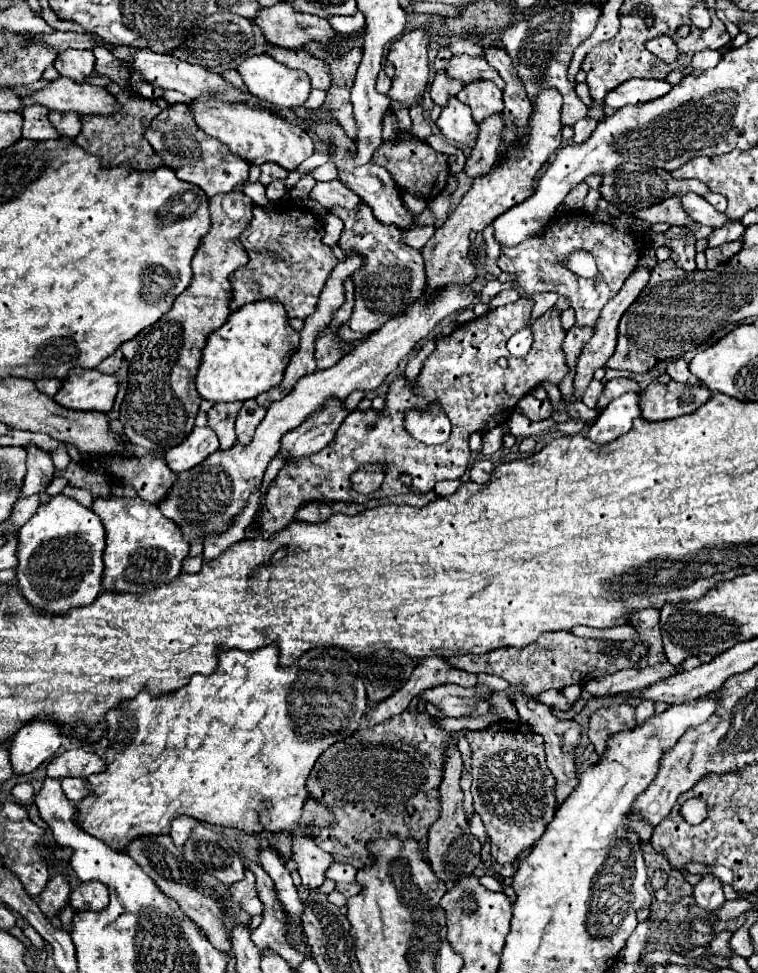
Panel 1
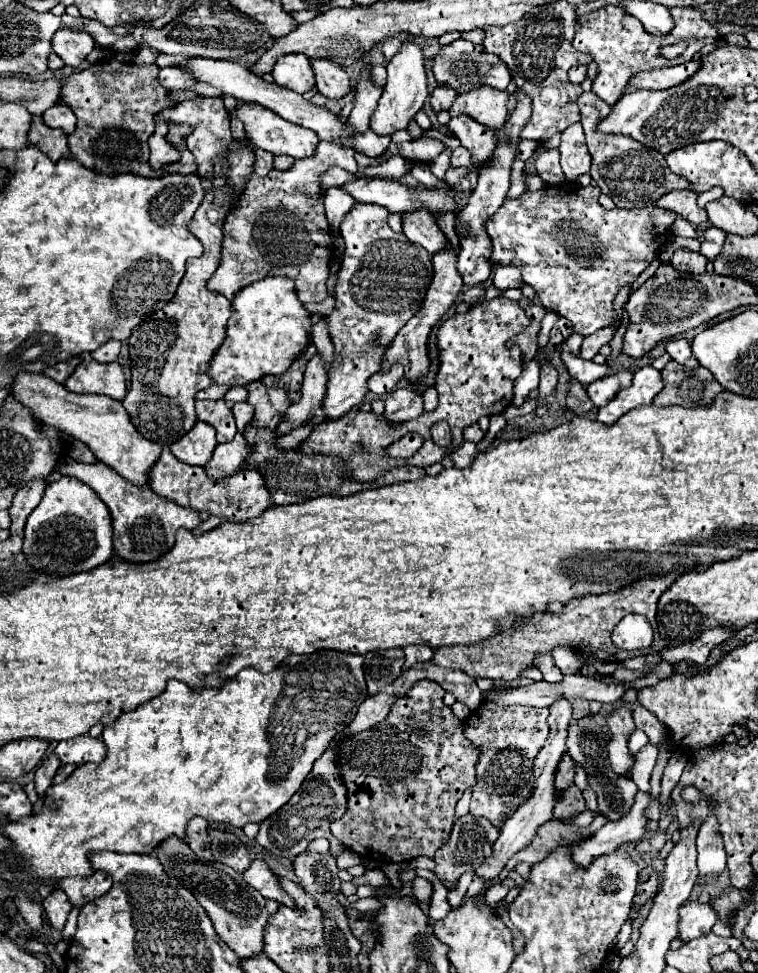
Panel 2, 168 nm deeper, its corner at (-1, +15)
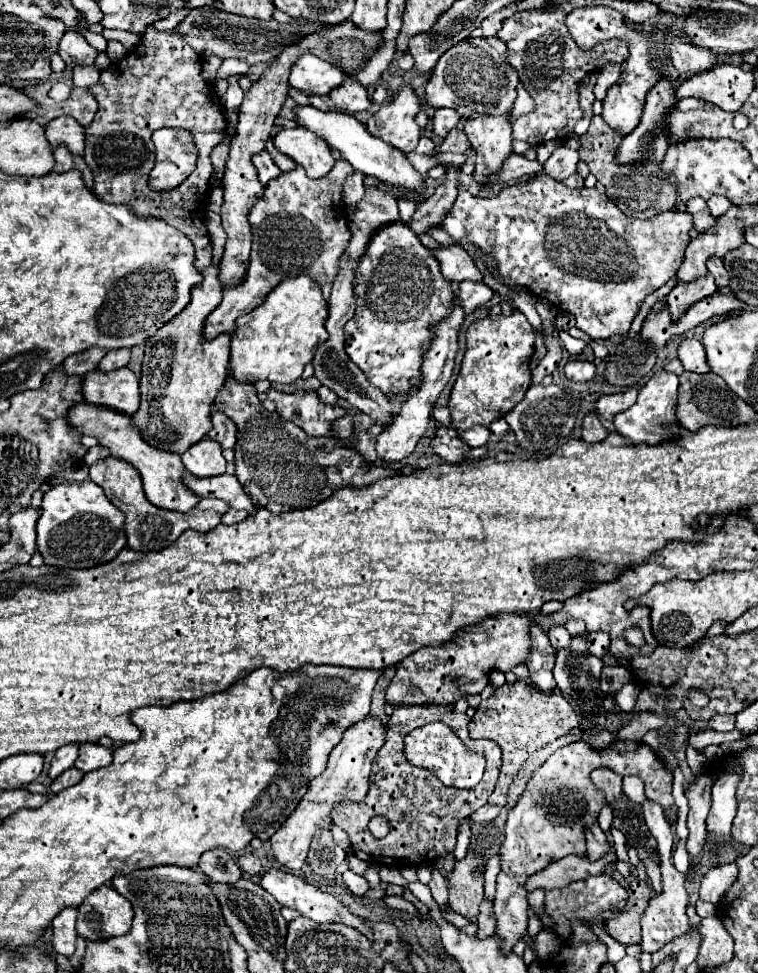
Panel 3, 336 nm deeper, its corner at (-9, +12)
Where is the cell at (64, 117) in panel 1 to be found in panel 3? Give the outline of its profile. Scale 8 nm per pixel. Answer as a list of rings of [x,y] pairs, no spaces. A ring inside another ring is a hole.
[[[61,116],[57,120],[51,120],[45,126],[45,136],[47,136],[51,148],[57,148],[57,146],[65,144],[69,148],[69,152],[73,152],[75,156],[83,156],[85,154],[83,152],[85,150],[83,128],[71,116]]]

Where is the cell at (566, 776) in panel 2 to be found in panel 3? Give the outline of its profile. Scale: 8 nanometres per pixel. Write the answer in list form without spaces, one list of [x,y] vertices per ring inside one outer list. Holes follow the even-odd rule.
[[[615,740],[603,750],[593,750],[589,744],[573,742],[557,752],[553,752],[529,778],[525,792],[513,806],[505,824],[505,840],[501,844],[501,872],[497,876],[497,896],[493,902],[497,918],[497,934],[501,938],[501,952],[511,954],[513,946],[527,934],[527,892],[521,884],[535,872],[543,870],[555,860],[561,860],[569,854],[585,856],[585,830],[597,824],[601,808],[607,804],[603,792],[591,782],[589,774],[595,768],[609,768],[615,774],[637,774],[645,782],[647,798],[671,808],[671,784],[673,774],[665,768],[663,760],[645,744]]]

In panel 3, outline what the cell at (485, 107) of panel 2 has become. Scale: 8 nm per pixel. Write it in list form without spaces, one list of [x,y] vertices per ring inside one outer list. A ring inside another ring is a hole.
[[[481,116],[481,120],[465,120],[463,130],[477,150],[473,180],[489,184],[489,176],[497,174],[513,152],[511,124],[505,116]]]

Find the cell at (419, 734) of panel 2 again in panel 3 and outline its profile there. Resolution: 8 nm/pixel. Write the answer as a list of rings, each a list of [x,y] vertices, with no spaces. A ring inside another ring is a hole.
[[[395,706],[389,726],[385,726],[385,744],[379,748],[377,758],[373,762],[373,772],[371,772],[371,786],[363,802],[343,800],[338,808],[332,812],[333,824],[341,826],[349,838],[351,838],[351,848],[353,854],[359,860],[365,860],[367,864],[381,864],[381,866],[391,866],[391,868],[407,868],[407,866],[417,866],[423,860],[425,862],[435,862],[441,856],[453,854],[455,844],[457,844],[457,824],[465,818],[471,816],[475,810],[479,810],[487,798],[491,796],[499,768],[501,768],[501,748],[493,740],[473,740],[467,734],[467,714],[459,714],[453,710],[453,706],[445,708],[409,708],[409,706]],[[429,722],[443,722],[461,740],[465,740],[465,746],[473,752],[485,752],[487,756],[487,766],[481,782],[475,788],[449,788],[441,784],[431,772],[425,772],[423,768],[413,768],[405,756],[403,756],[403,738],[419,728],[421,724]],[[373,816],[385,816],[391,832],[387,838],[373,838],[367,824]]]

